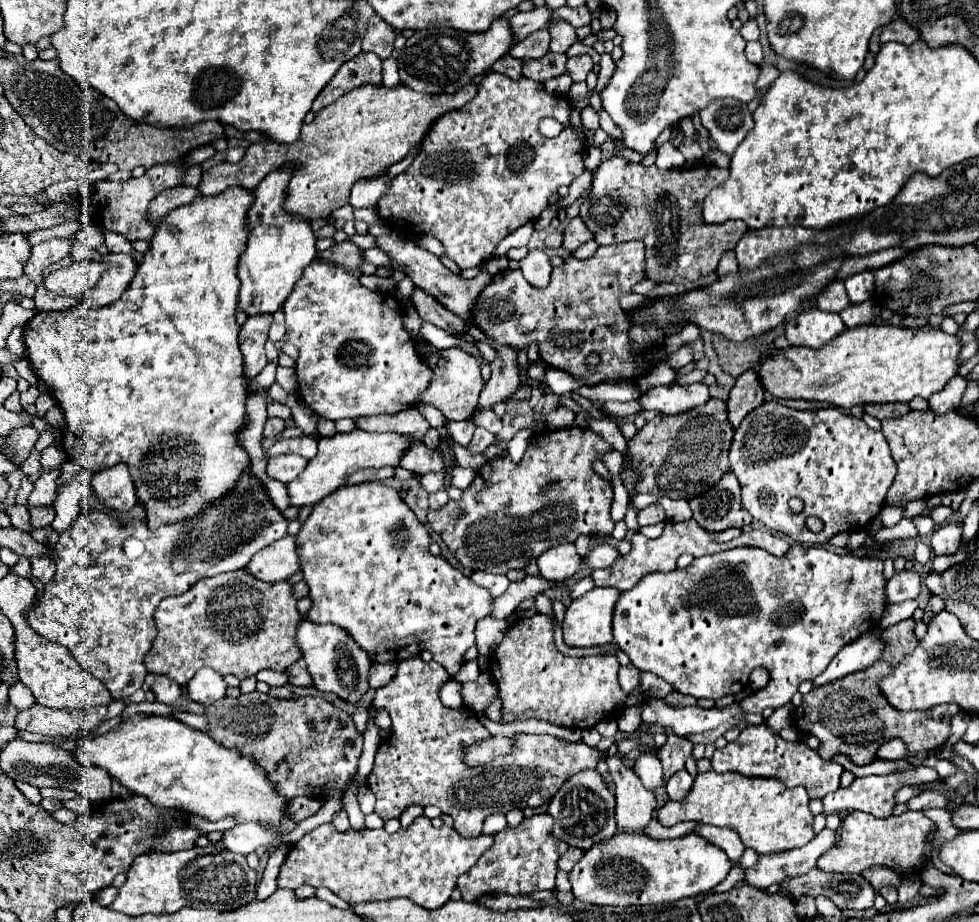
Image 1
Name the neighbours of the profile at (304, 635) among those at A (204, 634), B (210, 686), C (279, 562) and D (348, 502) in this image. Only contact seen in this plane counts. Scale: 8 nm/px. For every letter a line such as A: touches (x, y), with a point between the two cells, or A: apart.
A: touches (296, 639)
B: apart
C: apart
D: touches (345, 632)

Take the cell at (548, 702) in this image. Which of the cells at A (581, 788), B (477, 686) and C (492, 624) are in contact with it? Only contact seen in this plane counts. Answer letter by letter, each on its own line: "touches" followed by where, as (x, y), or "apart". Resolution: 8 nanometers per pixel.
A: apart
B: touches (493, 680)
C: touches (501, 641)

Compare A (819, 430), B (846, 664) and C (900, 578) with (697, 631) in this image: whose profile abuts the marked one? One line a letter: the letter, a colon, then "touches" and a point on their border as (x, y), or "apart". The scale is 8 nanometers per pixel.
A: touches (806, 543)
B: touches (835, 655)
C: touches (884, 593)

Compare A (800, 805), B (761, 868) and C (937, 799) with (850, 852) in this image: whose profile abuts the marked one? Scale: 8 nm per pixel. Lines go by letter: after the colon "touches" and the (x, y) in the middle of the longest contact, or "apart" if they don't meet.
A: apart
B: touches (827, 849)
C: touches (915, 810)

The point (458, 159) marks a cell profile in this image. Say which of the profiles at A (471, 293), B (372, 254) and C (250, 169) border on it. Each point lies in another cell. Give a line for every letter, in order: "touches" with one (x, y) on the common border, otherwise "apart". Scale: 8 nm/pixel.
A: touches (402, 234)
B: apart
C: touches (448, 112)

